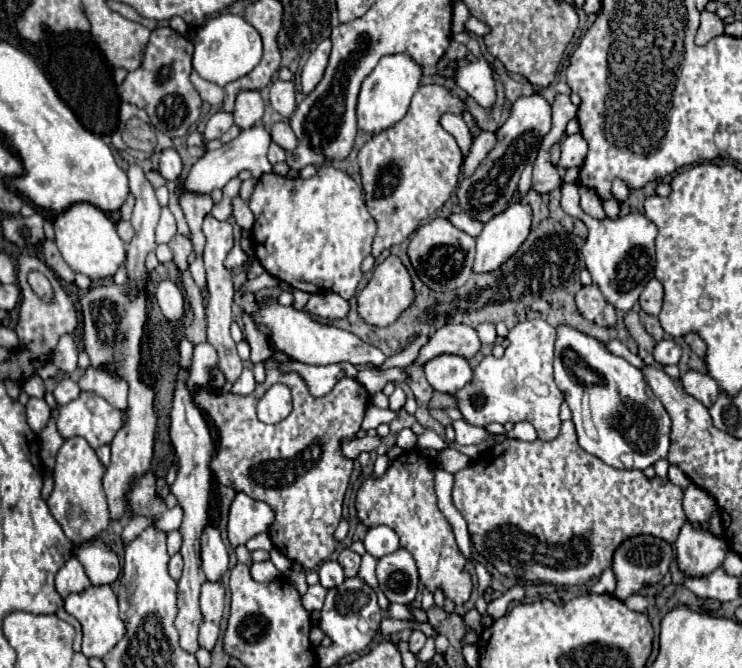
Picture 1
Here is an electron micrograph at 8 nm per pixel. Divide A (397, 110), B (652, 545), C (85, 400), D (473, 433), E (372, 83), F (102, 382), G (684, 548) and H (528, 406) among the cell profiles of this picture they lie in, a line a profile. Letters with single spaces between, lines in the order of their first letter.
A E
B
C
D
F
G
H

